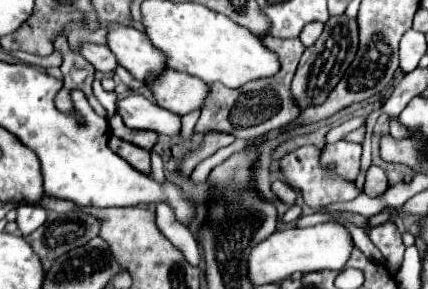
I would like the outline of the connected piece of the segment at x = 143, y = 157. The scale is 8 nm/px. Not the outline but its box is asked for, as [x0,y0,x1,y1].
[109,136,151,172]

